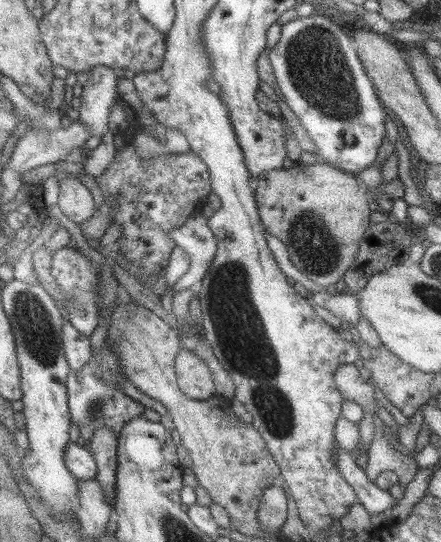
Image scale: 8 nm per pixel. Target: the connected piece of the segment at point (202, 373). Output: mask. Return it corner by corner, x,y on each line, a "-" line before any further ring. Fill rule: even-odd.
181,347
175,359
178,387
191,399
208,401
216,395
214,380
207,363

